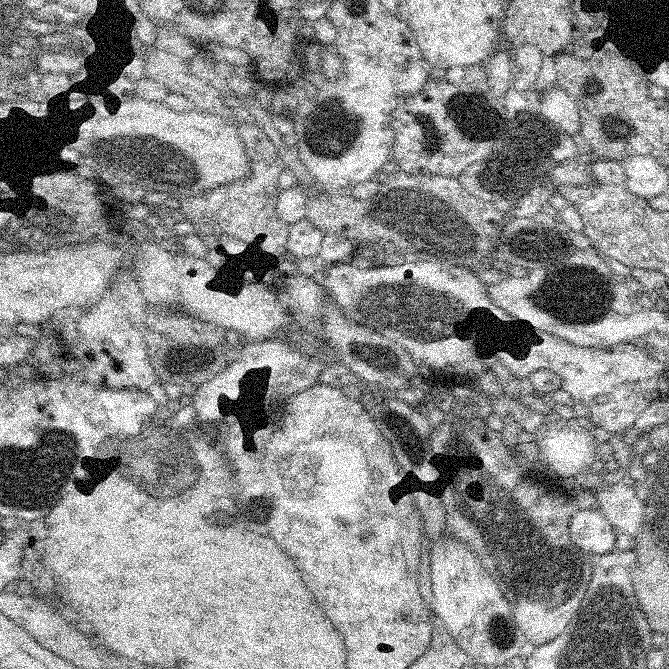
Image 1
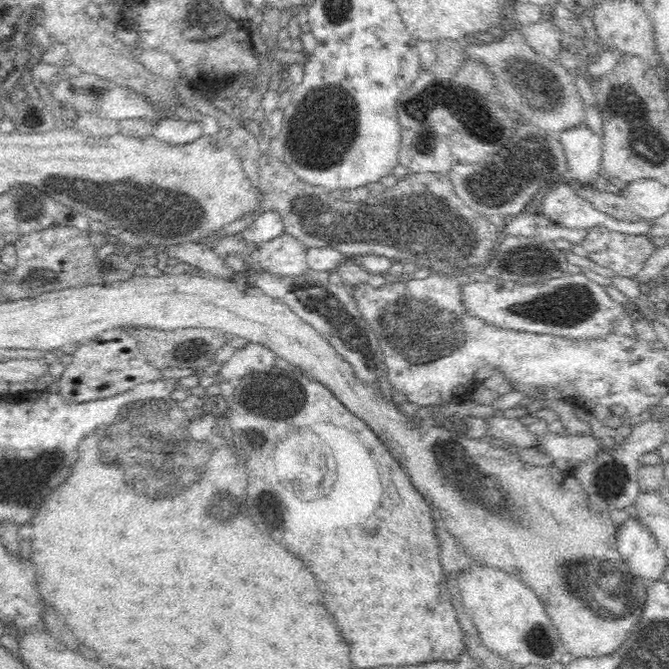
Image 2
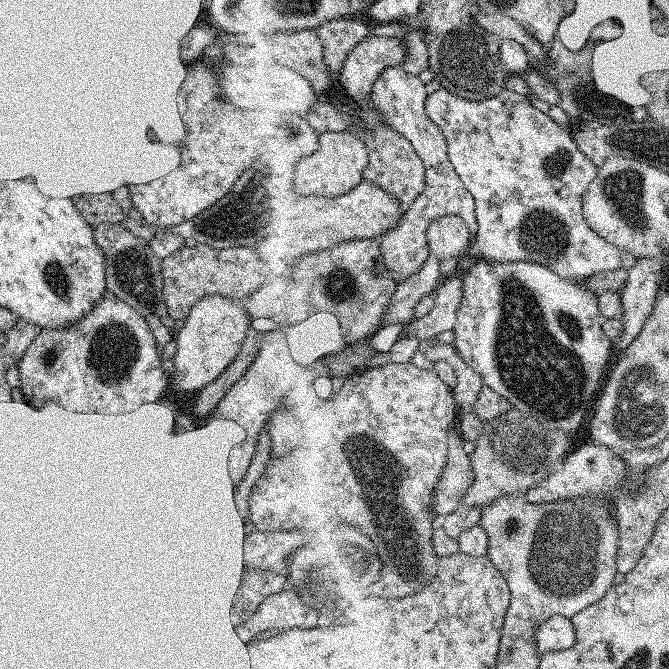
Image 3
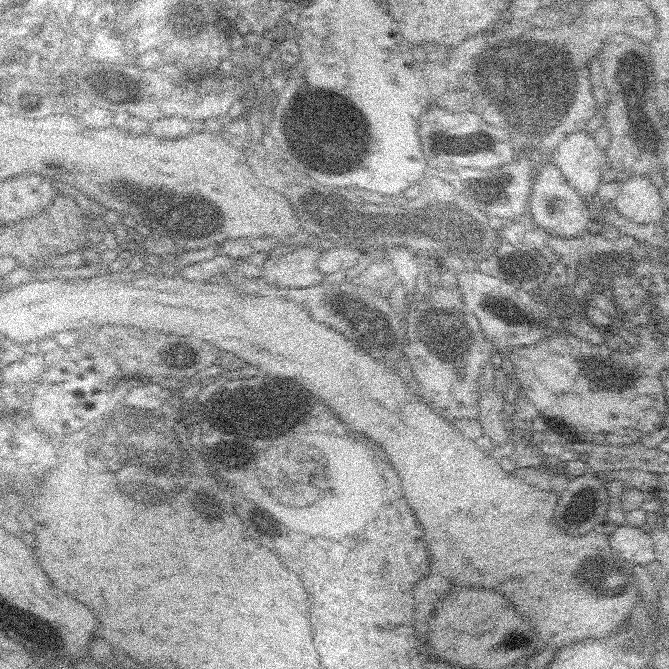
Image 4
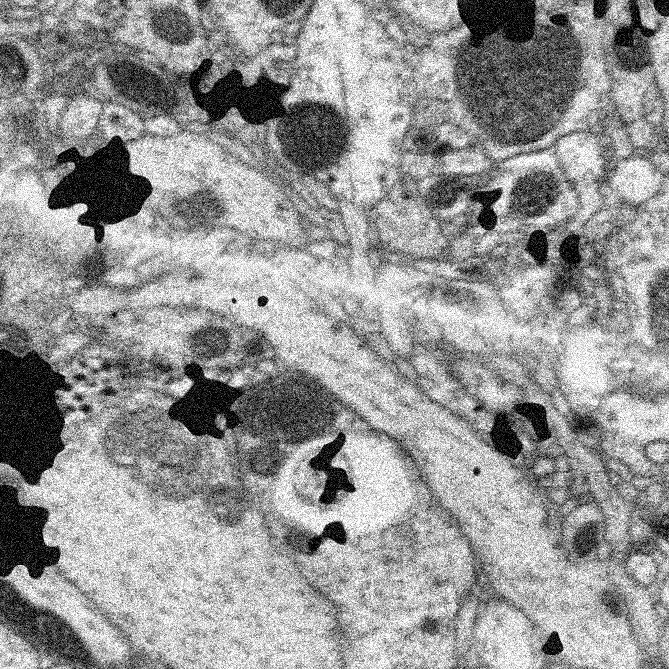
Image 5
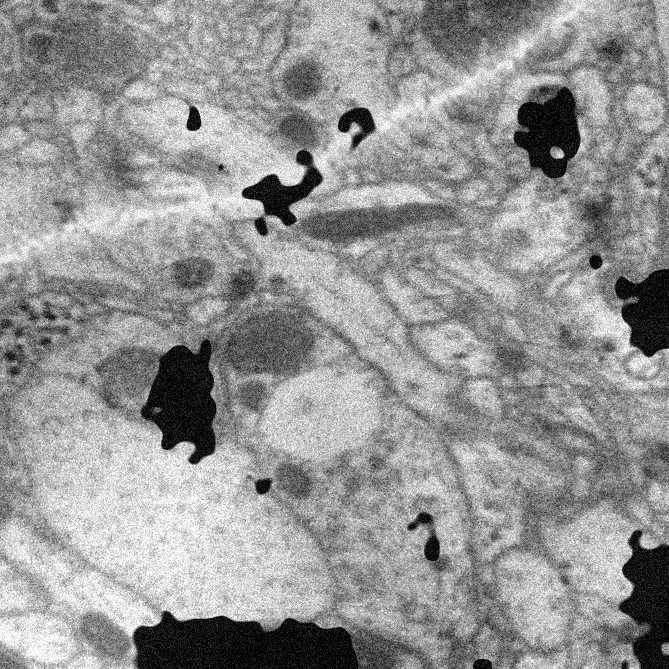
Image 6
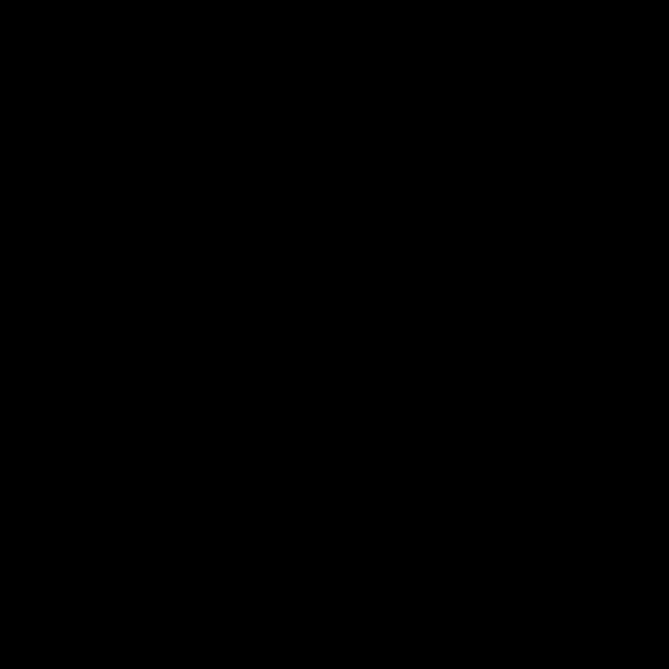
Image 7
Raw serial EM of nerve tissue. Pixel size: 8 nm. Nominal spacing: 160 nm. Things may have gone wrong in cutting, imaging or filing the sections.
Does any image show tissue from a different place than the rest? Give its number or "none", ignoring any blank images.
3

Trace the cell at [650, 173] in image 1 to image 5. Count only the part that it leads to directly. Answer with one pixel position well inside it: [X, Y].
[633, 179]

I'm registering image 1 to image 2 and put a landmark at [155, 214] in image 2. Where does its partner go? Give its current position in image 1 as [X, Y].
[163, 176]

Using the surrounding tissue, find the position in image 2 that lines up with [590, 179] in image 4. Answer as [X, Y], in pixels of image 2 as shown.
[597, 185]

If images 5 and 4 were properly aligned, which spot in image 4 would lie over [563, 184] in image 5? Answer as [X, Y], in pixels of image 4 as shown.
[571, 205]

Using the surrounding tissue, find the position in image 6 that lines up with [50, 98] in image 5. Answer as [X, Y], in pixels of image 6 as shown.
[20, 67]

